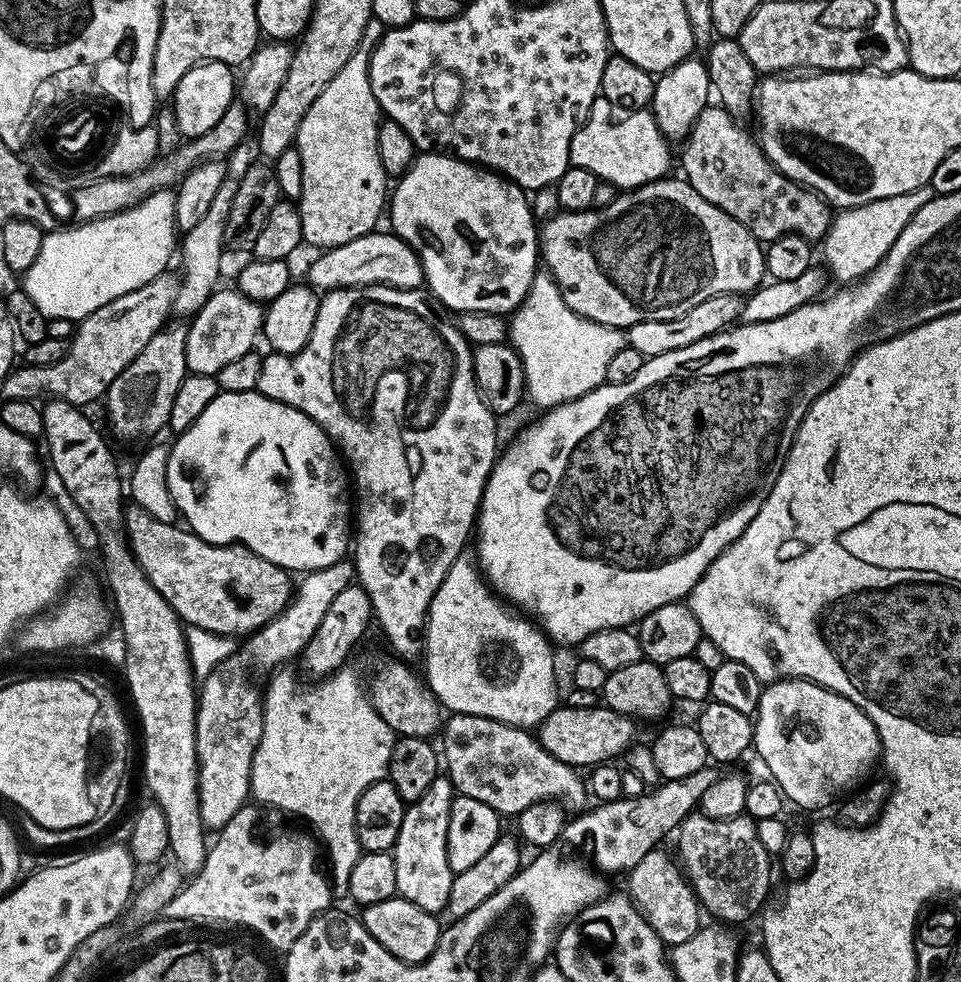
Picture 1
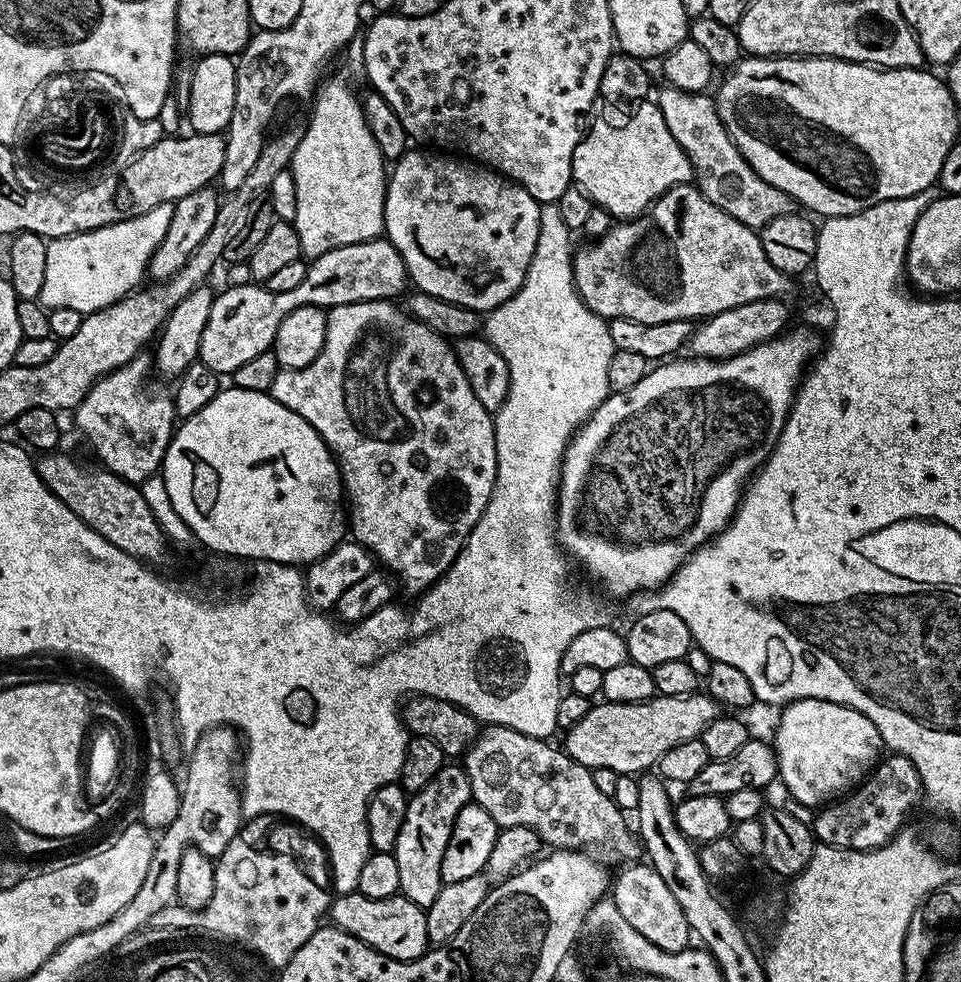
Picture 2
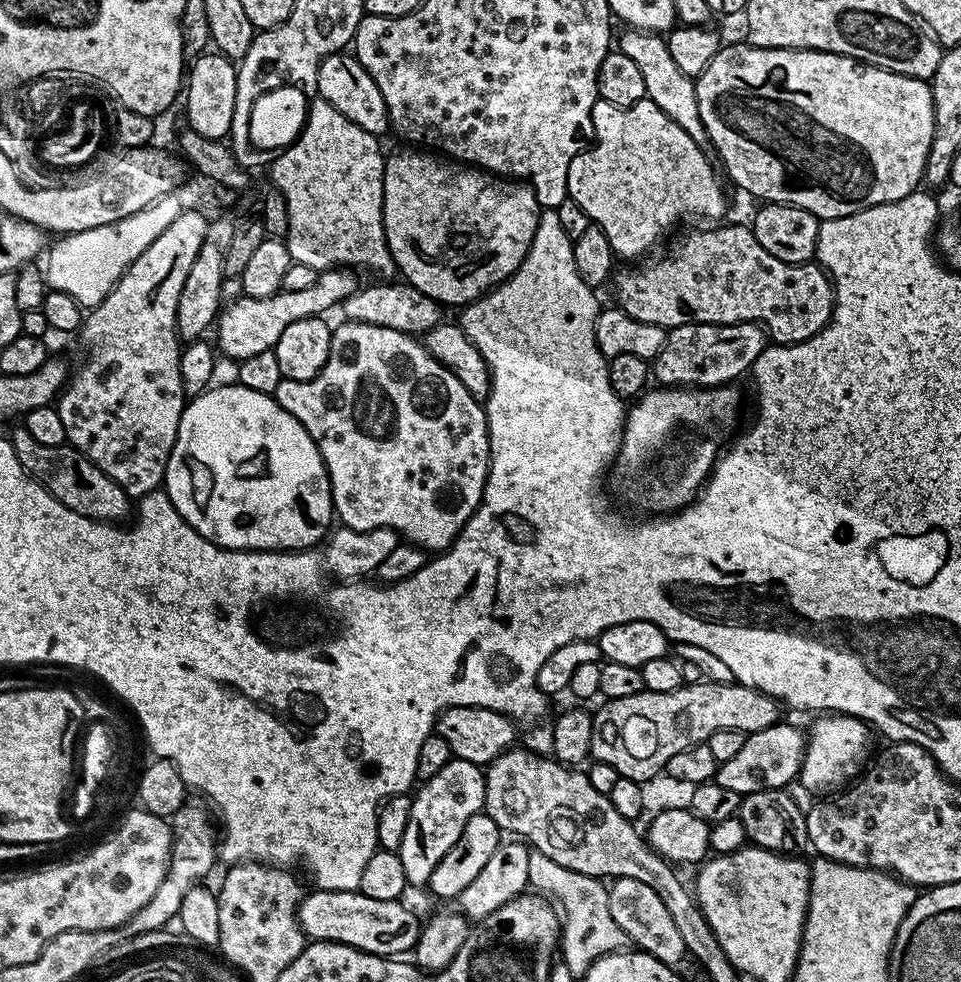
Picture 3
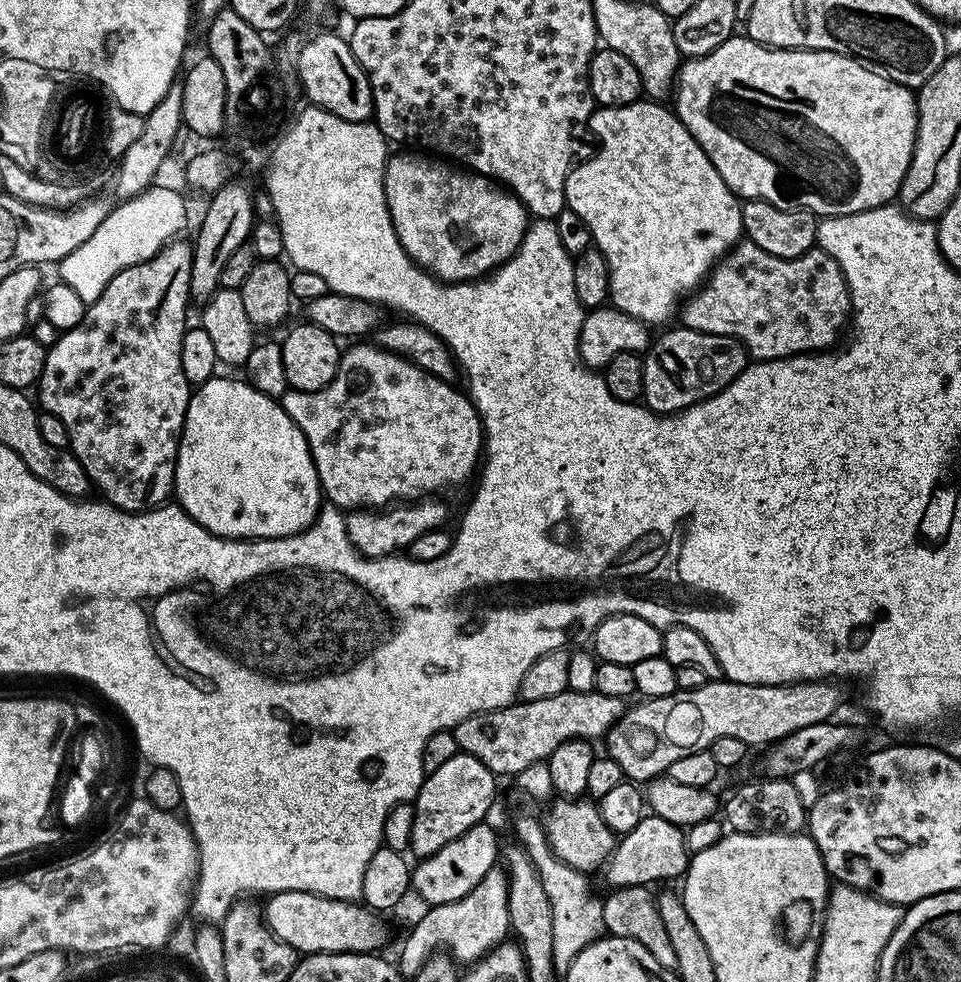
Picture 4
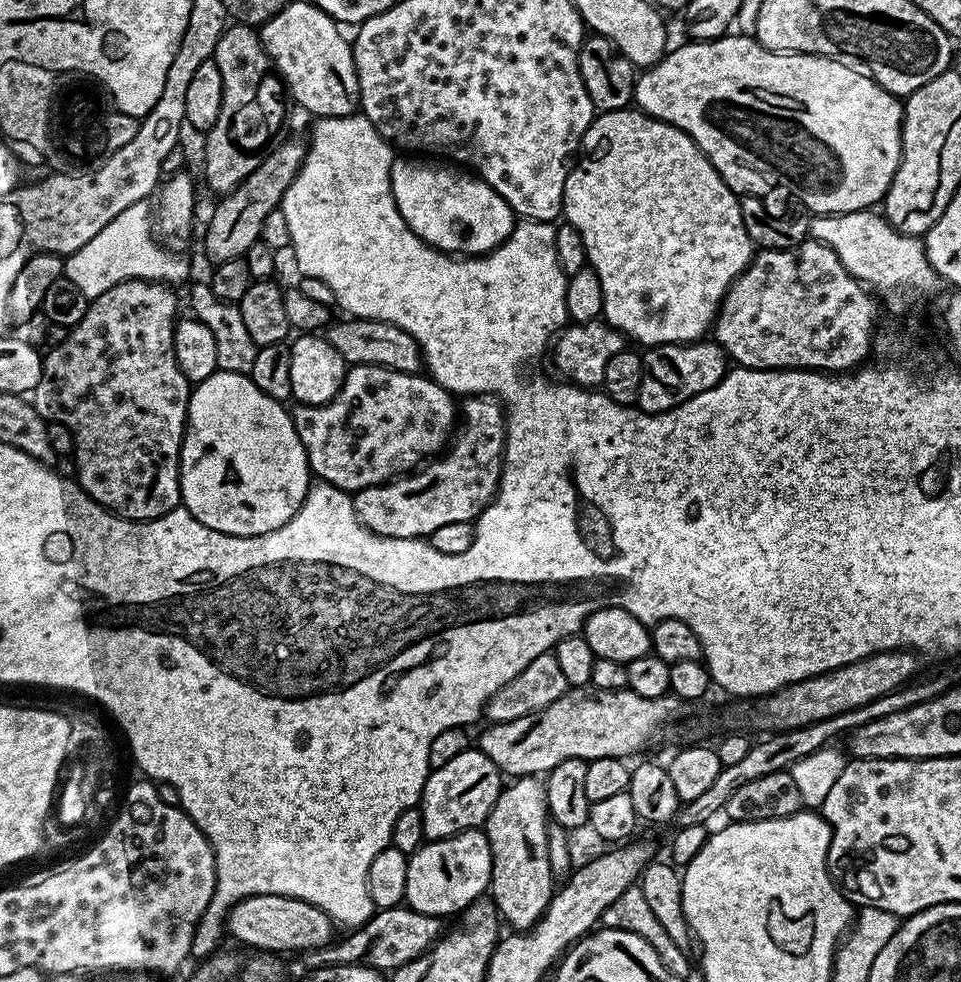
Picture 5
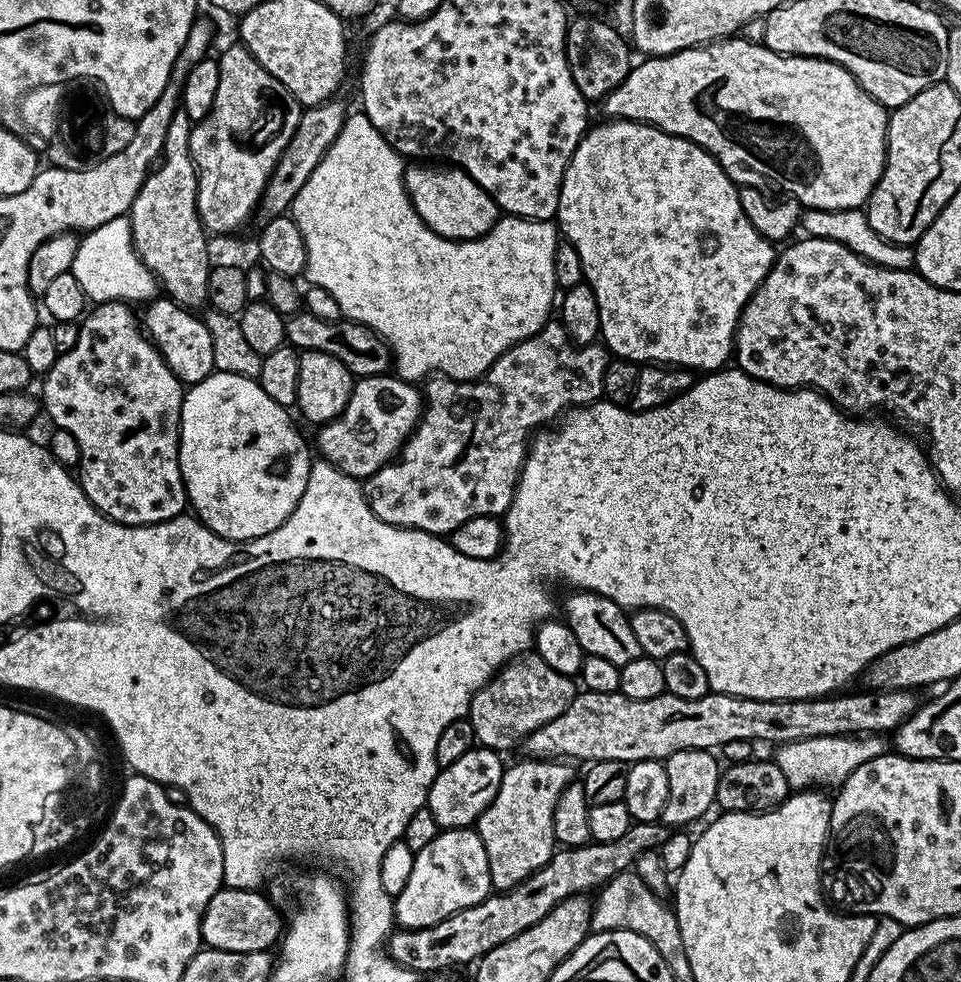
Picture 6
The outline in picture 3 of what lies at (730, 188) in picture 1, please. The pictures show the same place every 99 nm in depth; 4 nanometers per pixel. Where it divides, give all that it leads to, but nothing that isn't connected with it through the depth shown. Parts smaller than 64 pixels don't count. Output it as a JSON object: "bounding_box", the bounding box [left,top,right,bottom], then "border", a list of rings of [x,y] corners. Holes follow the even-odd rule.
{"bounding_box":[618,30,708,145],"border":[[[624,30],[624,33],[621,36],[619,33],[618,36],[618,51],[626,54],[626,58],[634,58],[634,63],[642,73],[642,79],[646,81],[647,99],[652,100],[654,106],[658,106],[658,110],[666,114],[666,118],[678,122],[678,126],[682,126],[682,130],[686,130],[686,134],[690,134],[690,138],[694,138],[696,144],[707,145],[708,135],[704,132],[698,114],[696,81],[693,77],[682,74],[682,70],[678,70],[678,65],[674,63],[674,57],[668,49],[667,39],[654,32]]]}

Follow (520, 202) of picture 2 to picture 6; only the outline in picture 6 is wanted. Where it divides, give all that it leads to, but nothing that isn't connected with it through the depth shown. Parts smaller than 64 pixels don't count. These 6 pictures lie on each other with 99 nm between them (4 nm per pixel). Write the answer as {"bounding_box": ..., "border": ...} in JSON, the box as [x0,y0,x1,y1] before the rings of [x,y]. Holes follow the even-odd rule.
{"bounding_box":[404,162,502,240],"border":[[[412,162],[404,169],[404,185],[418,218],[442,238],[476,240],[490,231],[502,215],[494,198],[486,194],[463,168]]]}

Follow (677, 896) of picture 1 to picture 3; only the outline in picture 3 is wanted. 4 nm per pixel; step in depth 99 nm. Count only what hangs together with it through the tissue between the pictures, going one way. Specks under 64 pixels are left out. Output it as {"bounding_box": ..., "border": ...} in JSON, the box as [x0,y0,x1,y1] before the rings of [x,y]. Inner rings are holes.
{"bounding_box":[608,877,686,965],"border":[[[615,877],[608,888],[608,905],[610,918],[623,930],[625,937],[632,940],[641,952],[649,952],[663,964],[679,965],[680,959],[685,959],[686,949],[682,942],[682,934],[678,934],[678,926],[674,926],[674,918],[670,918],[662,898],[646,886],[646,882],[638,882],[638,878]]]}

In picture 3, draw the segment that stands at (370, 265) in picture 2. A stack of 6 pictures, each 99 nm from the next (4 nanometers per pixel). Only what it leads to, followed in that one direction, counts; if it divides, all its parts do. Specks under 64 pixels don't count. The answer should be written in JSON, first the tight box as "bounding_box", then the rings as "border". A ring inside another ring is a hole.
{"bounding_box":[214,266,358,362],"border":[[[347,266],[325,268],[317,275],[314,286],[306,286],[302,290],[281,290],[270,298],[250,298],[245,295],[237,297],[221,311],[214,328],[218,348],[220,343],[219,351],[224,351],[233,362],[251,358],[253,354],[273,351],[278,338],[282,338],[286,331],[286,326],[298,322],[298,318],[324,316],[332,307],[335,309],[350,298],[358,289],[356,276],[357,273]]]}

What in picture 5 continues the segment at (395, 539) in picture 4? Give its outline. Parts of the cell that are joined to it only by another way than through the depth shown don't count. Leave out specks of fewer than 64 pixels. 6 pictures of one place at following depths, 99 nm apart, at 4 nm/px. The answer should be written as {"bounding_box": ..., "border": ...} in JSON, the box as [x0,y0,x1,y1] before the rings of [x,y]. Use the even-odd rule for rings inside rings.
{"bounding_box":[352,396,506,540],"border":[[[470,396],[458,412],[458,431],[450,447],[439,458],[432,458],[423,466],[389,480],[386,484],[370,486],[352,496],[356,517],[374,533],[386,538],[418,540],[428,538],[442,526],[454,522],[472,522],[486,510],[500,490],[500,471],[504,465],[504,426],[506,412],[499,400],[490,396]]]}

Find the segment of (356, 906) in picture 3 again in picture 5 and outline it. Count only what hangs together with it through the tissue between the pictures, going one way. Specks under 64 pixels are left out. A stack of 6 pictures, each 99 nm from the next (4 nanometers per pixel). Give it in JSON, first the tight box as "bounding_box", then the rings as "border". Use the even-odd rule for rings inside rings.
{"bounding_box":[226,894,334,954],"border":[[[274,894],[247,896],[245,900],[238,901],[234,907],[228,910],[226,921],[226,932],[229,937],[233,936],[234,939],[249,944],[252,950],[277,954],[293,954],[306,951],[307,948],[321,948],[324,945],[330,945],[334,940],[332,928],[334,929],[334,921],[318,906],[305,900],[295,900],[293,896],[275,896]]]}

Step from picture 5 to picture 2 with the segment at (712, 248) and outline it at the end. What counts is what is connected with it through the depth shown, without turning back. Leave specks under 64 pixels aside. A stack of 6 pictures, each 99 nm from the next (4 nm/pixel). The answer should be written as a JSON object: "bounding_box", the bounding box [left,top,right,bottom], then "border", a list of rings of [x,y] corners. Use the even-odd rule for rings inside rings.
{"bounding_box":[572,102,694,222],"border":[[[641,102],[635,105],[633,112],[636,112],[633,116],[628,116],[617,124],[612,120],[593,119],[572,155],[572,178],[575,187],[582,189],[592,199],[595,207],[606,209],[620,222],[641,216],[663,192],[676,184],[689,183],[694,176],[690,158],[686,158],[682,146],[674,142],[674,134],[670,134],[660,107],[654,102]]]}

